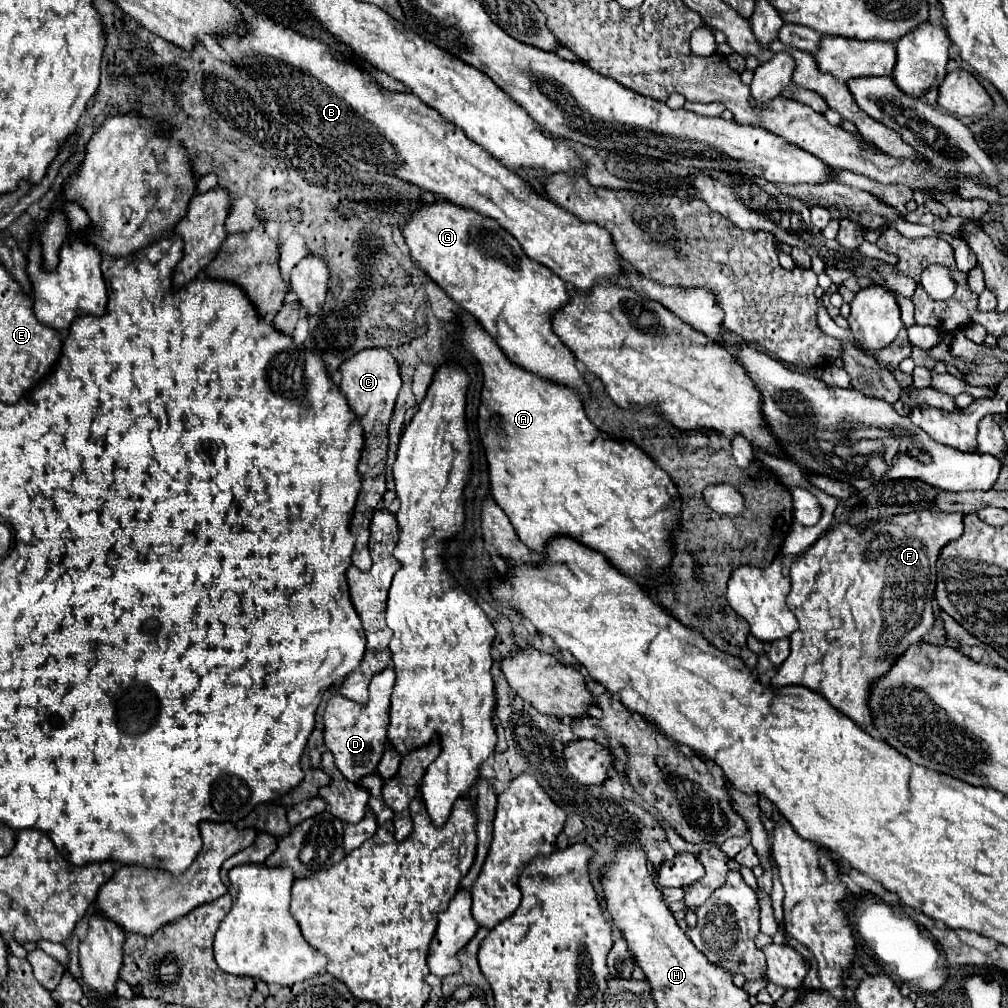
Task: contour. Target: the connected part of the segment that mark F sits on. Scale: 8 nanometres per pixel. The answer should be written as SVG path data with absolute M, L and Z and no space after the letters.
M923 510L895 514L889 520L879 520L867 526L851 526L843 522L829 528L791 564L791 592L787 596L787 606L799 620L799 628L789 636L791 654L779 666L771 684L775 688L787 684L807 686L825 696L863 730L871 726L871 712L867 708L869 684L881 678L909 644L919 642L931 630L935 622L931 602L937 578L937 554L947 542L961 536L961 520L963 514Z

